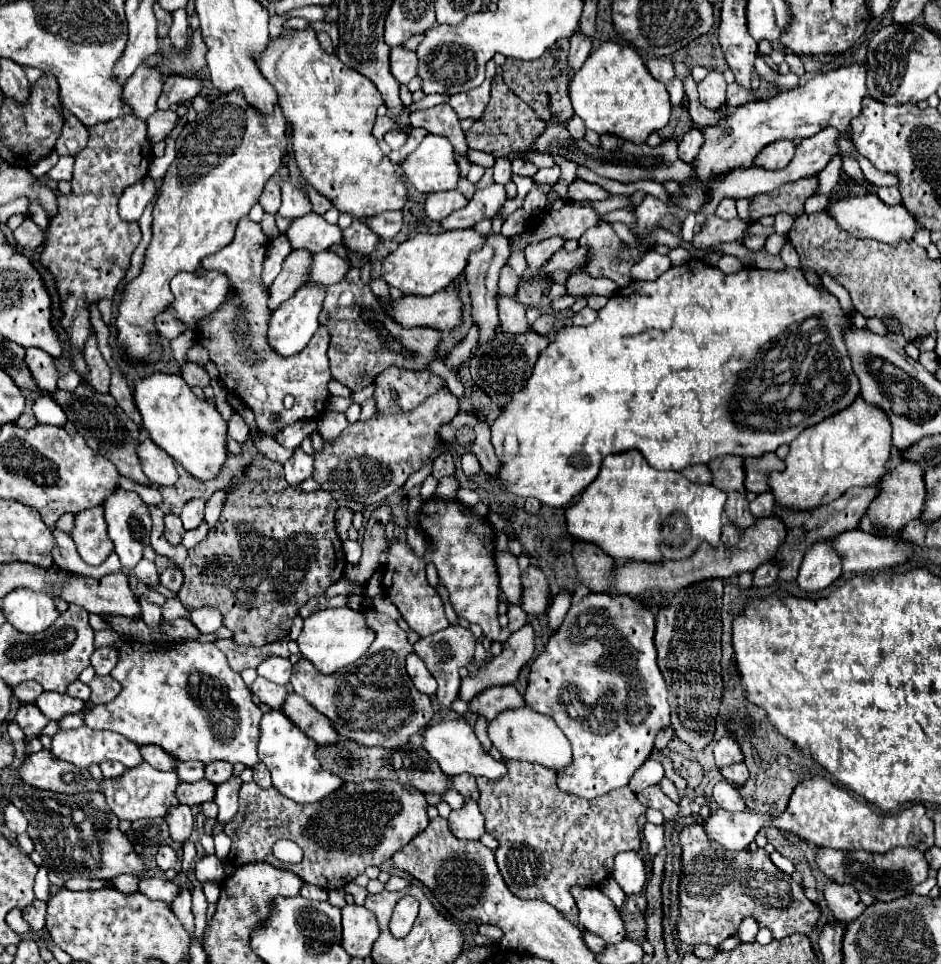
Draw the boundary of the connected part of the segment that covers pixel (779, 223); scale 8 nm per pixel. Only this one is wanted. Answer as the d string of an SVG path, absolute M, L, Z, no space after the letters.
M779 215L779 217L775 217L774 223L775 233L779 233L779 235L787 235L789 233L789 229L793 227L793 219L789 217L789 215Z

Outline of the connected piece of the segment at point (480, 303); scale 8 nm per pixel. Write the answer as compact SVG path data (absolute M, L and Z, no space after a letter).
M489 233L485 243L483 243L483 247L481 247L481 251L469 255L469 263L465 267L465 275L467 275L471 305L473 305L473 321L481 327L479 345L495 335L495 327L499 323L499 319L497 319L497 279L499 279L501 267L509 259L509 255L511 255L511 251L509 251L507 237L503 237L501 233Z

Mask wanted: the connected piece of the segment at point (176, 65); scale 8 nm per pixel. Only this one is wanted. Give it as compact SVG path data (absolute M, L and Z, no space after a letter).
M195 29L191 33L191 49L179 55L169 55L169 57L161 57L159 53L147 57L147 61L151 65L157 65L161 69L163 75L171 75L171 73L185 73L185 75L197 75L203 67L205 67L205 43L201 39L201 33Z

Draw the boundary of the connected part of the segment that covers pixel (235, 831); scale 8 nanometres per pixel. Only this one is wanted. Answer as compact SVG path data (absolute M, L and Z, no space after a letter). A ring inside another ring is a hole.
M255 781L243 783L239 791L239 811L225 825L225 833L231 837L229 861L235 867L265 861L277 867L285 867L299 875L305 883L321 889L341 889L357 875L365 873L369 865L381 865L395 851L421 833L427 819L425 795L407 785L395 781L367 781L367 783L345 783L331 799L313 803L311 807L299 807L291 803L279 791L261 789ZM277 839L291 839L303 849L303 861L299 865L281 863L273 857L273 843Z

